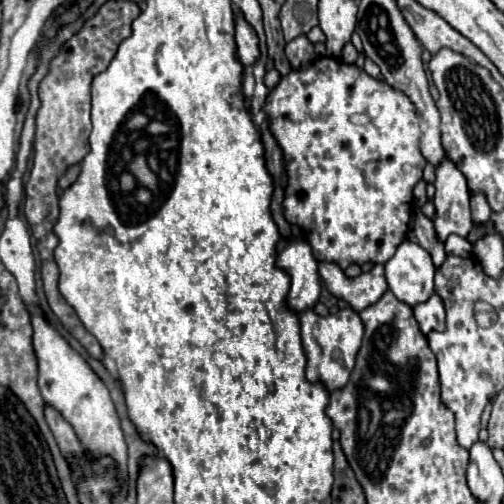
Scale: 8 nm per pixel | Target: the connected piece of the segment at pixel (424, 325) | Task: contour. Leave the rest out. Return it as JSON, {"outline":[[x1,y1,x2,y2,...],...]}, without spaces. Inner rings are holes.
{"outline":[[432,294,426,302,414,306,414,316,424,334,428,334,430,330,444,330,444,326,446,326,444,306,442,306,442,300,438,298,438,294]]}

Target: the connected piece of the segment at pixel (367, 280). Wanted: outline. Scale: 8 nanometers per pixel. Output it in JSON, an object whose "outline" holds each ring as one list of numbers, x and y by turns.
{"outline":[[318,262,318,272,328,292,346,300,358,312,378,302,388,288,382,264,374,264,370,272,362,272,356,278,348,278,336,262]]}

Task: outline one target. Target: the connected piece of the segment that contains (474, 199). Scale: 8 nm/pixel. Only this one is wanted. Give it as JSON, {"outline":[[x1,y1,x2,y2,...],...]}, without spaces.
{"outline":[[472,192,472,194,470,194,470,210,472,210,472,220,474,220,474,224,490,220,492,210,490,210,490,204,488,204,488,200,486,200,486,194,482,194,482,192]]}

